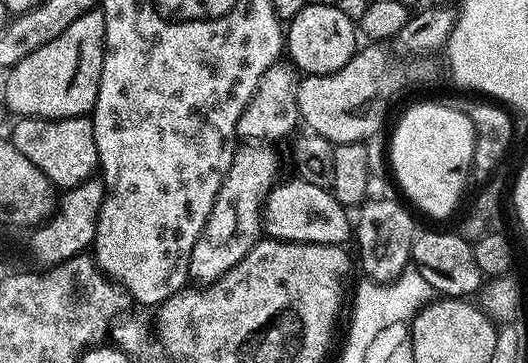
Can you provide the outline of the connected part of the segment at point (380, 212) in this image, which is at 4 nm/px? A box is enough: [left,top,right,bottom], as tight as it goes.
[356,199,414,283]

